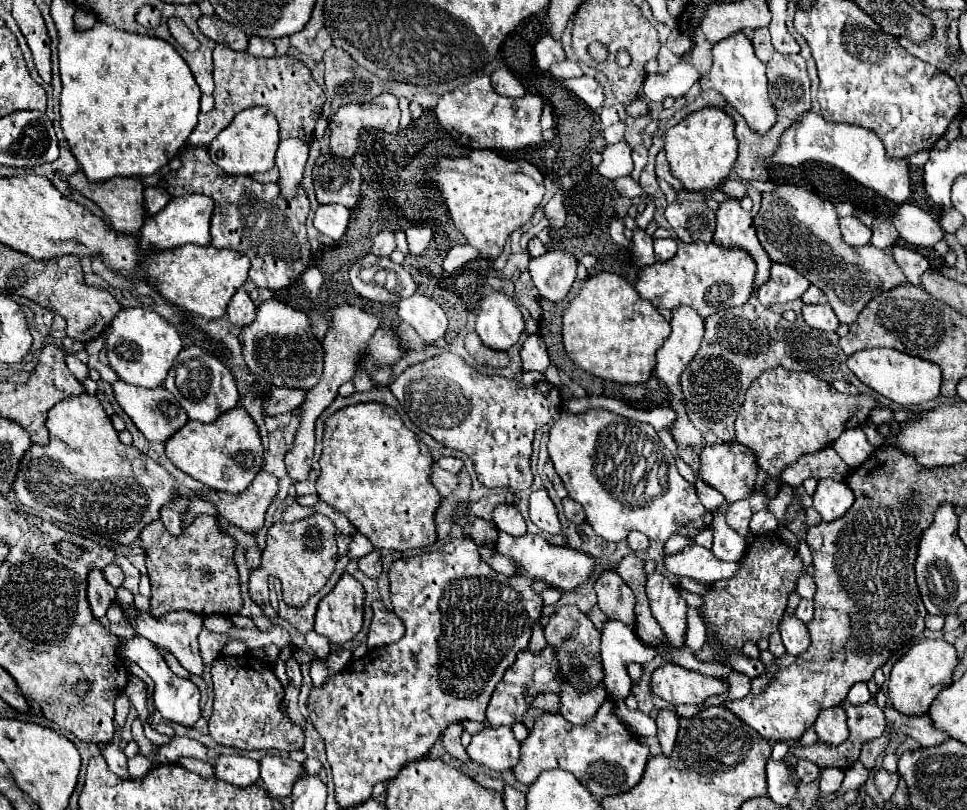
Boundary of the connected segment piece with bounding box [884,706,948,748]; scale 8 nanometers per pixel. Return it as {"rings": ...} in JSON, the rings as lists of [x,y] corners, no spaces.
{"rings":[[[890,706],[884,710],[884,714],[886,714],[888,724],[896,732],[902,732],[906,736],[916,738],[922,744],[922,748],[938,746],[938,744],[942,744],[942,742],[948,740],[948,736],[944,732],[940,732],[940,730],[936,730],[932,726],[932,720],[930,720],[928,714],[922,714],[922,716],[904,716],[904,714],[896,712]]]}

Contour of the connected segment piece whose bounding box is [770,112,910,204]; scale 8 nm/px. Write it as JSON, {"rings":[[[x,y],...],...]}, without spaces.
{"rings":[[[806,112],[798,122],[792,124],[780,138],[780,146],[770,158],[770,164],[788,164],[788,166],[800,166],[806,162],[822,162],[830,164],[844,174],[848,174],[852,180],[866,188],[874,188],[882,196],[890,198],[896,204],[902,204],[910,196],[910,178],[906,160],[890,160],[886,158],[886,150],[882,142],[876,138],[874,132],[852,126],[852,124],[834,124],[824,120],[820,114]]]}

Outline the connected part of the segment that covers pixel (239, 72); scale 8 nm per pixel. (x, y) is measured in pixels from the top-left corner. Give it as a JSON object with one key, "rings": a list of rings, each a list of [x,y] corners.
{"rings":[[[224,44],[214,48],[214,110],[200,113],[198,126],[188,138],[192,148],[208,148],[210,142],[232,122],[232,116],[246,110],[248,106],[268,108],[280,124],[280,138],[298,138],[304,144],[314,140],[314,126],[320,118],[322,106],[326,102],[322,88],[314,82],[310,70],[292,56],[274,58],[254,58],[248,52],[236,52]]]}

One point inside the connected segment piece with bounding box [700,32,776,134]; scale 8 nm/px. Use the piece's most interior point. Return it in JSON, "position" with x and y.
{"position":[737,74]}

